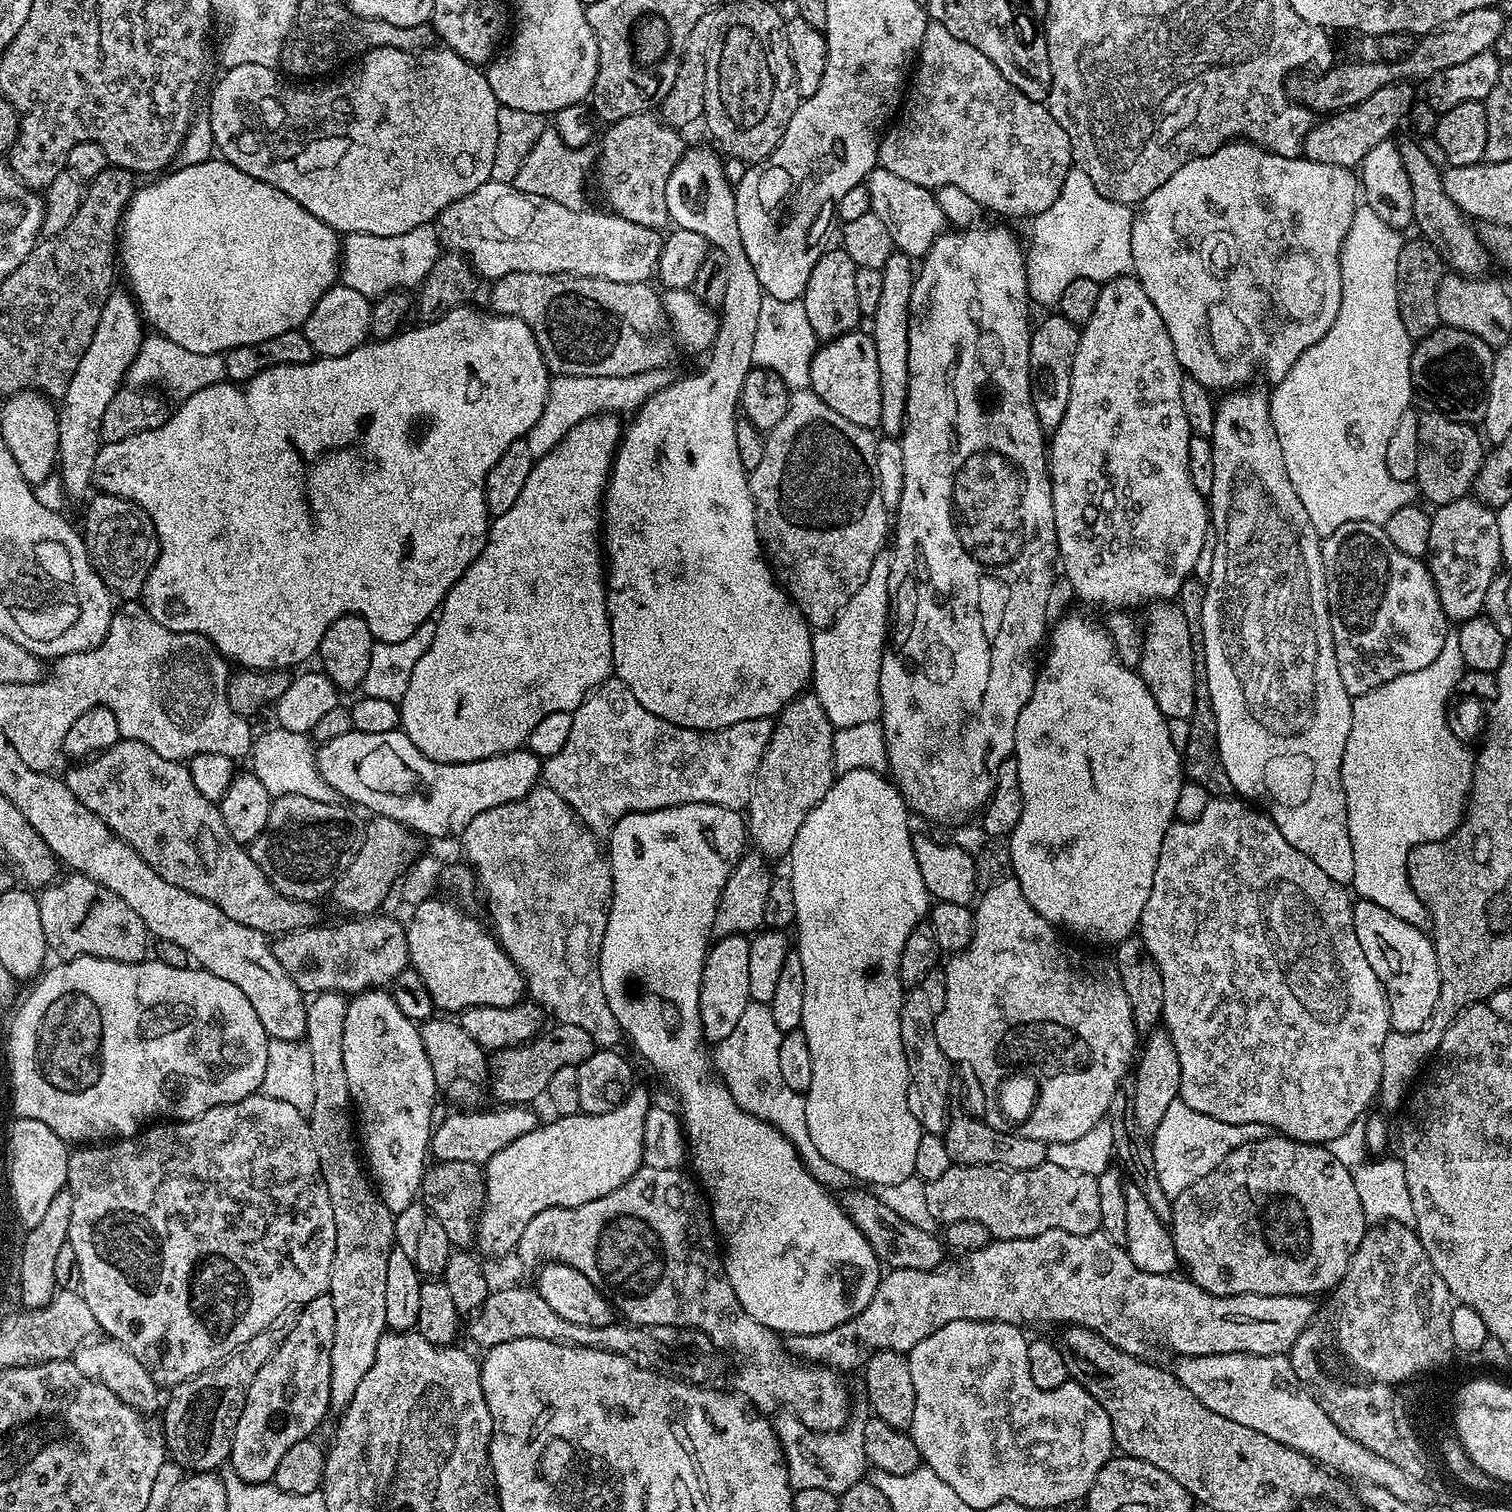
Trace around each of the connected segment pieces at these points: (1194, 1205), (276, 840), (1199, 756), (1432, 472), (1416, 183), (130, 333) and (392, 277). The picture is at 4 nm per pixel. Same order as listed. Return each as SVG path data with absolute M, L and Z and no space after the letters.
M1269 1134L1266 1138L1255 1140L1249 1144L1238 1146L1234 1150L1230 1150L1230 1154L1226 1154L1226 1158L1222 1158L1222 1162L1218 1166L1214 1166L1214 1170L1210 1170L1210 1174L1206 1174L1206 1178L1198 1178L1198 1182L1194 1182L1194 1186L1190 1186L1186 1190L1182 1190L1182 1194L1178 1194L1172 1201L1172 1221L1170 1223L1170 1231L1172 1241L1176 1246L1176 1253L1181 1261L1188 1263L1190 1278L1198 1286L1202 1286L1202 1290L1206 1290L1215 1296L1237 1296L1238 1294L1266 1294L1267 1296L1306 1296L1315 1297L1315 1292L1327 1293L1329 1290L1335 1289L1340 1279L1346 1274L1346 1270L1350 1266L1350 1262L1354 1258L1354 1254L1358 1250L1358 1246L1362 1242L1365 1232L1370 1227L1369 1220L1364 1216L1362 1203L1358 1200L1357 1187L1354 1186L1354 1178L1352 1177L1352 1169L1347 1168L1334 1158L1334 1154L1330 1152L1328 1147L1323 1144L1304 1144L1300 1140L1292 1140L1288 1136L1279 1134Z
M286 794L273 799L266 830L262 830L260 837L252 841L250 851L254 862L258 862L262 874L270 878L274 890L295 900L316 902L319 901L319 896L327 897L338 882L338 878L342 878L342 874L350 870L350 862L354 862L358 850L362 850L364 824L351 812L353 811L351 807L348 809L343 806L348 807L340 802L335 804L318 802L298 794Z
M1189 578L1182 582L1182 590L1178 603L1182 614L1186 614L1186 622L1190 626L1190 650L1194 650L1194 698L1196 709L1189 718L1190 736L1186 748L1182 751L1182 767L1187 779L1193 784L1202 786L1209 795L1224 798L1232 792L1230 774L1226 774L1226 766L1222 766L1222 754L1218 746L1218 722L1214 718L1212 699L1206 678L1206 654L1204 653L1204 627L1202 626L1202 606L1206 602L1206 584L1203 579Z
M1439 410L1421 411L1418 442L1418 474L1414 482L1419 495L1422 498L1424 496L1434 506L1463 499L1471 491L1478 470L1484 464L1486 447L1484 448L1485 441L1481 433L1473 425L1451 420Z
M1401 139L1399 145L1402 166L1406 166L1406 178L1410 178L1410 191L1414 193L1414 224L1417 229L1420 227L1419 235L1440 251L1445 265L1455 273L1483 277L1490 265L1490 257L1473 221L1462 210L1458 210L1458 206L1454 206L1453 199L1444 189L1442 169L1426 158L1426 150L1422 150L1419 139L1411 139Z
M114 290L106 298L106 306L102 306L102 318L98 318L98 326L94 330L94 338L86 348L86 354L82 354L82 362L78 362L78 370L70 380L70 386L58 408L58 476L60 472L65 490L80 501L94 488L92 471L102 447L102 413L110 398L114 398L114 394L125 383L146 335L146 324L139 304L131 291L123 291Z
M423 224L414 230L406 230L406 234L393 236L350 232L342 240L338 280L350 286L350 290L358 290L358 294L369 298L397 290L416 290L441 255L442 240L432 224Z

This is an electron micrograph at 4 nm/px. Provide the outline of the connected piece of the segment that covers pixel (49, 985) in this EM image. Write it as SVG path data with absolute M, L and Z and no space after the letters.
M75 956L70 961L53 965L31 985L33 988L29 990L28 997L24 1001L21 999L11 1013L13 1016L12 1025L8 1028L6 1068L10 1073L12 1108L16 1116L38 1118L38 1122L46 1122L46 1126L50 1126L50 1130L54 1130L54 1134L61 1136L65 1142L115 1142L127 1136L135 1136L145 1126L161 1118L172 1122L193 1120L206 1114L206 1110L214 1110L214 1106L238 1102L261 1091L260 1083L266 1074L266 1050L270 1037L254 1011L254 1006L250 1006L250 998L246 998L246 994L242 994L234 982L226 982L226 978L218 978L199 966L175 968L155 958L127 964L93 956Z

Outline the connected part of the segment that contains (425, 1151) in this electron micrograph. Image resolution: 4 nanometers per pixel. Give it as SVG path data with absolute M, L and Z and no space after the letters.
M387 991L355 993L348 1000L346 1026L342 1030L342 1063L346 1065L346 1082L350 1086L354 1112L358 1117L358 1136L362 1141L366 1168L378 1185L380 1201L394 1214L406 1210L406 1206L413 1204L420 1195L420 1183L426 1171L424 1159L429 1159L434 1131L432 1107L438 1097L434 1070L430 1066L417 1021L406 1018L406 1014L398 1010L394 998Z

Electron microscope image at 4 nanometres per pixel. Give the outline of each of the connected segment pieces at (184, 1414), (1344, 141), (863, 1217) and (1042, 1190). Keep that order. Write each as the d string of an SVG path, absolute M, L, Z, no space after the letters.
M273 1326L261 1330L238 1350L234 1350L220 1364L208 1368L202 1374L181 1384L171 1385L162 1404L164 1432L162 1439L171 1463L180 1465L189 1473L216 1472L229 1463L232 1455L232 1439L250 1390L250 1382L266 1366L266 1362L278 1350L284 1340L285 1329Z
M1393 82L1382 86L1382 90L1374 90L1370 98L1358 102L1353 108L1344 108L1317 119L1304 139L1303 159L1351 169L1363 164L1366 154L1370 154L1378 142L1393 139L1392 131L1403 120L1405 123L1414 103L1412 88L1408 82Z
M860 1186L852 1187L849 1187L847 1189L849 1192L842 1196L844 1210L854 1222L854 1226L862 1230L866 1242L870 1242L881 1265L889 1269L934 1270L945 1263L946 1248L936 1232L918 1230L918 1226L910 1226L910 1222L898 1218L898 1214L894 1214L894 1210L890 1210L890 1206L886 1206L886 1202L877 1193L876 1196L872 1193L875 1191L865 1190Z
M1047 1162L1034 1166L1030 1170L1014 1170L1008 1168L996 1168L992 1164L952 1164L939 1178L926 1183L926 1203L930 1209L930 1214L941 1224L950 1222L982 1222L986 1230L997 1240L1021 1240L1022 1238L1034 1238L1038 1234L1046 1234L1046 1230L1066 1230L1070 1234L1090 1234L1101 1231L1100 1211L1098 1210L1098 1182L1095 1176L1090 1174L1078 1174L1074 1170L1062 1170L1062 1166L1054 1166Z

